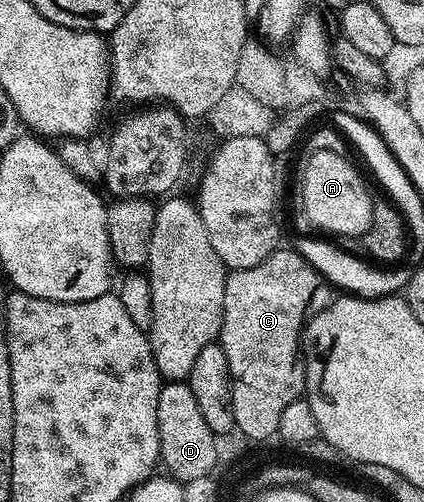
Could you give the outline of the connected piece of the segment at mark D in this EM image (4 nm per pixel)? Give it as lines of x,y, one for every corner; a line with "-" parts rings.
165,381
162,382
161,392
159,393
159,405
155,409
155,417
159,425
159,441
161,442
160,462
165,463
164,470
172,478
178,481
188,481
195,478
208,476
213,470
212,467
218,466
218,460
215,453
216,435
203,421
203,413
199,410
199,405
195,402
195,393
191,393
188,382
185,381

